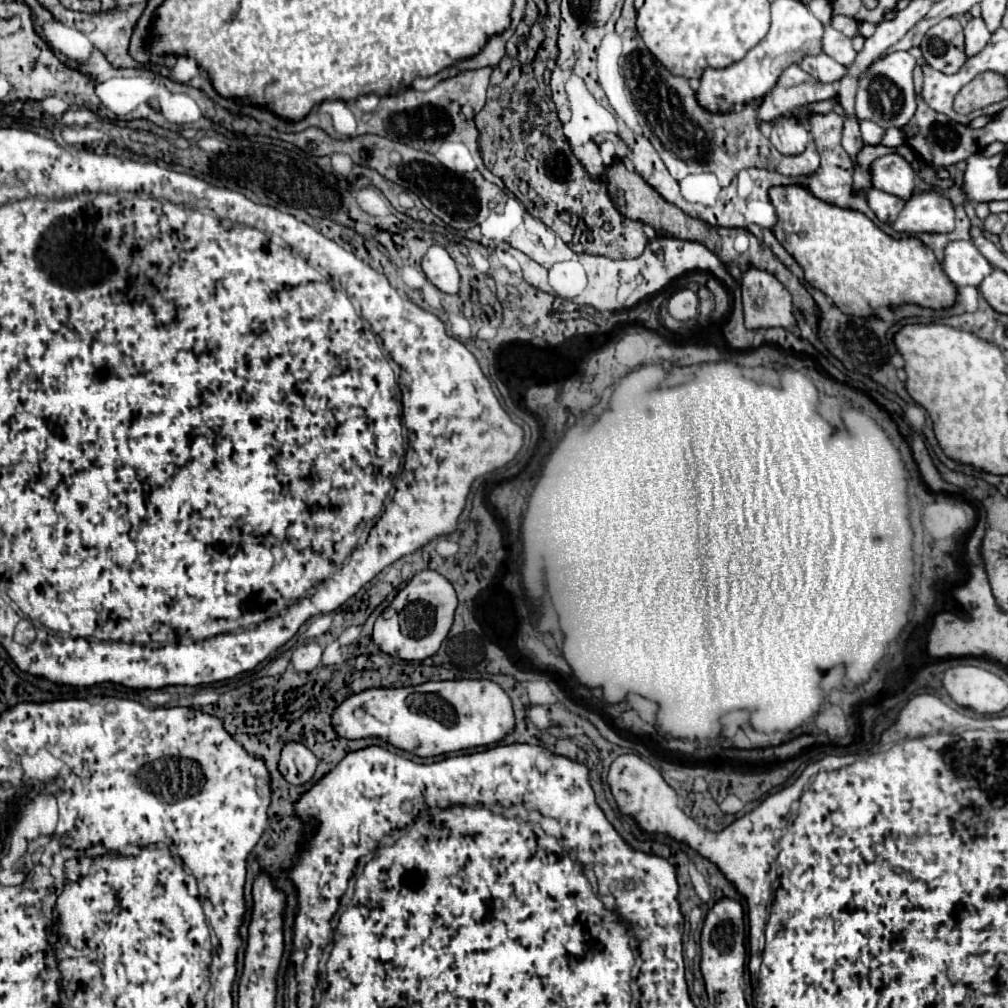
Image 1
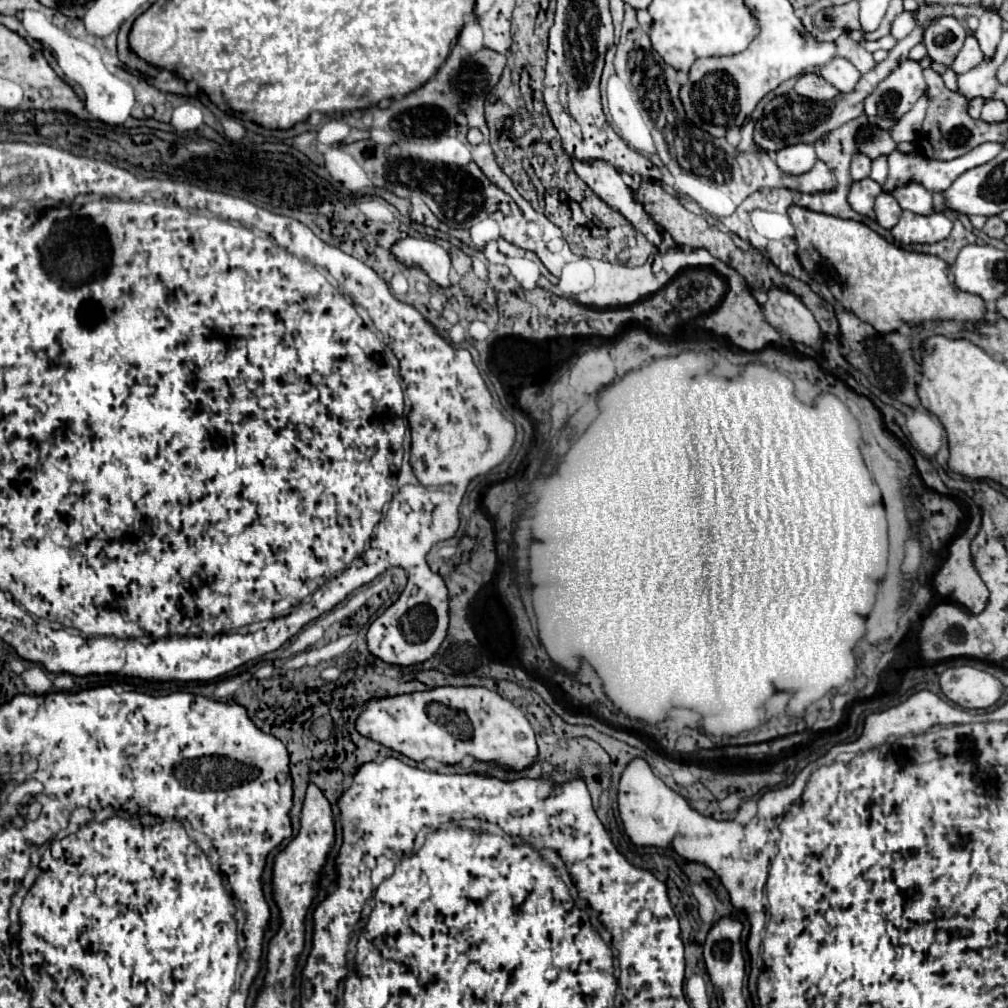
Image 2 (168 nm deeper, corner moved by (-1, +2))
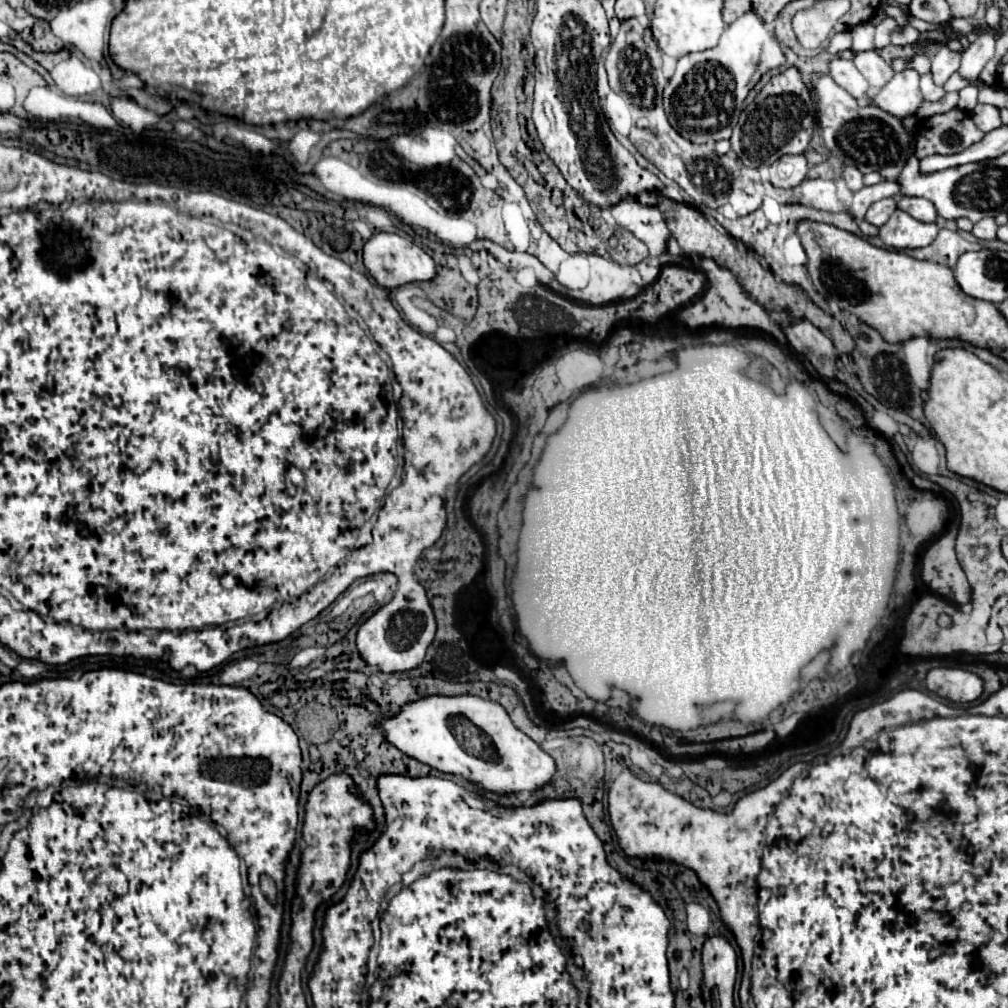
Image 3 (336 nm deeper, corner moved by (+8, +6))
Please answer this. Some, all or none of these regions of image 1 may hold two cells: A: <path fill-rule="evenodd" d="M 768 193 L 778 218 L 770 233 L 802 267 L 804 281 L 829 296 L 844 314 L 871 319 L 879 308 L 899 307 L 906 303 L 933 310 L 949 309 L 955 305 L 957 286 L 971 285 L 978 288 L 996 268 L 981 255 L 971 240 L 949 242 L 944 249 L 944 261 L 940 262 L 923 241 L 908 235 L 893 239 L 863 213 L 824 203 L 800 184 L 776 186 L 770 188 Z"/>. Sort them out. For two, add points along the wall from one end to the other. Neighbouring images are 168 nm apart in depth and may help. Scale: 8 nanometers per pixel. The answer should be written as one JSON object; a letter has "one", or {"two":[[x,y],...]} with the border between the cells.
{"A":{"two":[[942,262],[941,267],[944,274],[956,286]]}}

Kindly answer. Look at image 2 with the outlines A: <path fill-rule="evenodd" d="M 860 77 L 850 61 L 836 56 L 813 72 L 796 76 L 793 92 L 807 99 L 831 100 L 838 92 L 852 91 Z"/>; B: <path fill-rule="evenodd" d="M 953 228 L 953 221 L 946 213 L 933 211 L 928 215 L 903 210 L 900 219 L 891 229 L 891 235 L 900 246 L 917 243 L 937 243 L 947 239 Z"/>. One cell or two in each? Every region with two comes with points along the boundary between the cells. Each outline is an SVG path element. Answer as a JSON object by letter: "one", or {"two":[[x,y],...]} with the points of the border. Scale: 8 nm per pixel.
{"A":{"two":[[812,72],[821,76],[839,91]]},"B":"one"}

